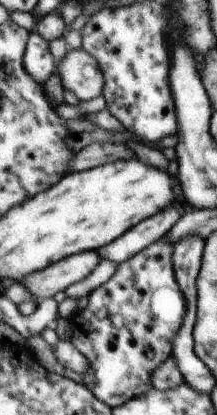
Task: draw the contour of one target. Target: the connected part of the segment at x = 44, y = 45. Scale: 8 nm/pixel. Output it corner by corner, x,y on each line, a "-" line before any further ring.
35,30
29,33
24,55
24,68
37,83
44,84
55,71
55,60
49,52
49,42

